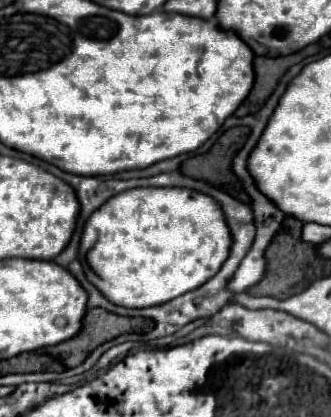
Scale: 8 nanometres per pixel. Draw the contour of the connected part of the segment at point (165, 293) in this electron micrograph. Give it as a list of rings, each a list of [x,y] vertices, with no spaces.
[[[133,188],[113,196],[109,204],[93,212],[81,236],[79,258],[85,262],[87,278],[97,284],[109,302],[125,308],[145,308],[169,302],[205,284],[227,260],[231,240],[221,204],[213,196],[189,188]]]

